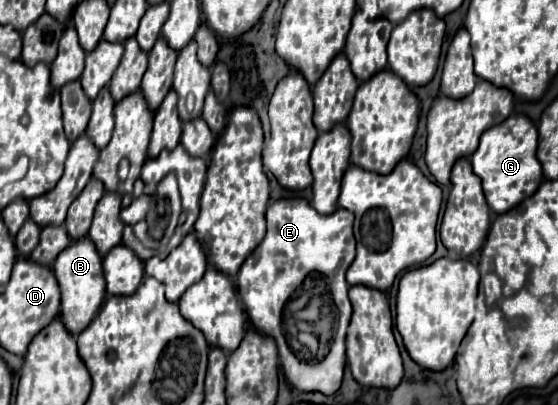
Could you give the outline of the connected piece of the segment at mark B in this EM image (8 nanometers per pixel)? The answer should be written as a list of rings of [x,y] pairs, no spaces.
[[[84,236],[80,240],[72,240],[70,246],[64,248],[58,254],[52,270],[56,274],[56,280],[58,280],[60,292],[62,292],[62,306],[60,306],[62,322],[72,334],[78,334],[98,314],[98,310],[100,310],[100,306],[102,306],[102,302],[106,298],[102,256],[98,254],[94,242]]]

